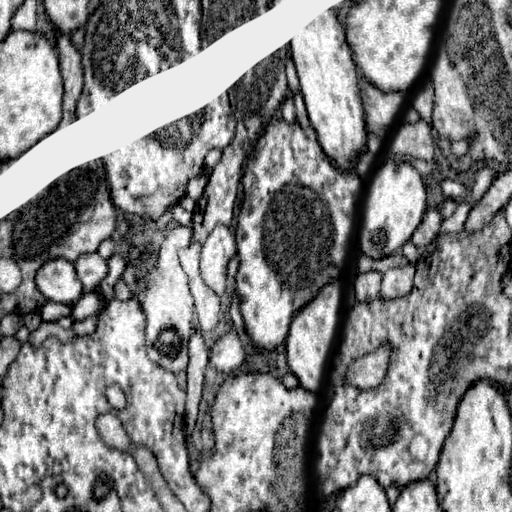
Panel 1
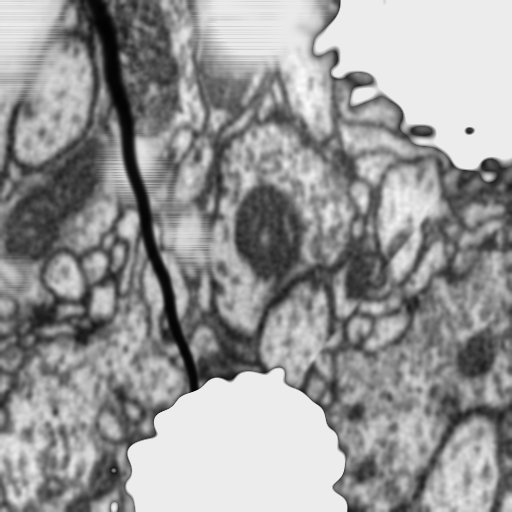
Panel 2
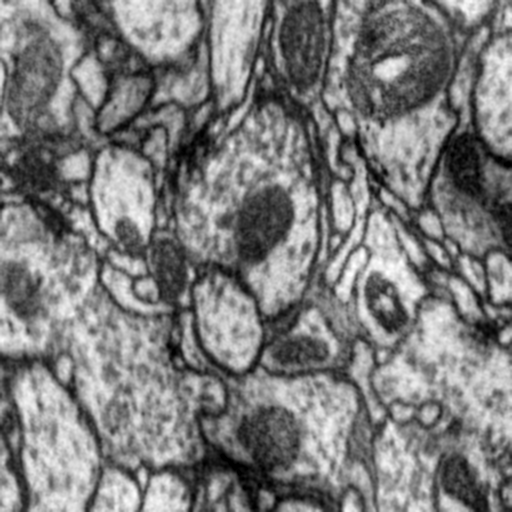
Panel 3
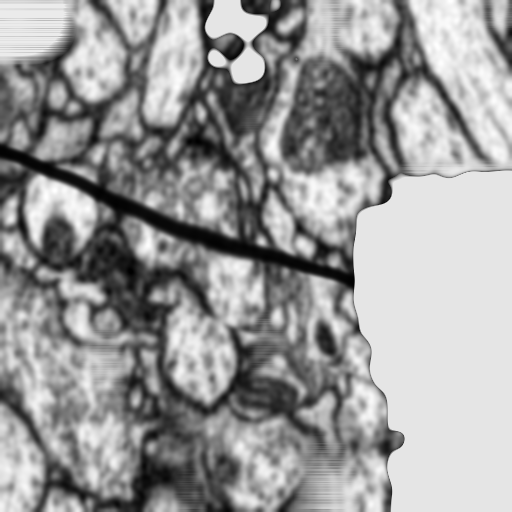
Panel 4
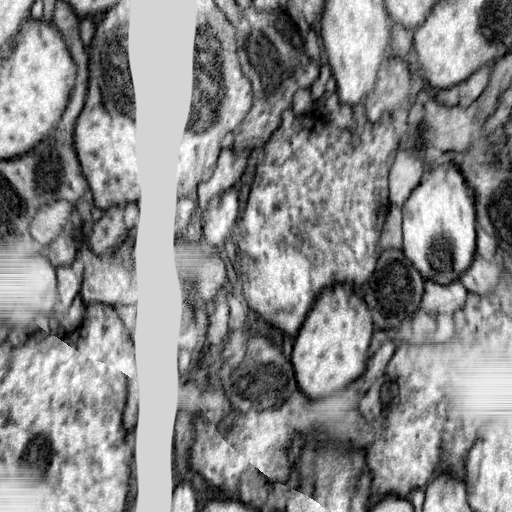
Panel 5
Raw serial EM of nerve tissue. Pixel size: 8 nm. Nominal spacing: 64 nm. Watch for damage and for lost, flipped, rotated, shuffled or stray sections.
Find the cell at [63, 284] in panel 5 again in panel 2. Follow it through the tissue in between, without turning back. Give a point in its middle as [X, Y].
[95, 264]

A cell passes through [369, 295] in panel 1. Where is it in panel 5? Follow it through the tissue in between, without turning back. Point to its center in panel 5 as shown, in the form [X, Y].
[424, 326]

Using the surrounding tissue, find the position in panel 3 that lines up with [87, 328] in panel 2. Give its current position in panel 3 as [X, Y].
[486, 328]

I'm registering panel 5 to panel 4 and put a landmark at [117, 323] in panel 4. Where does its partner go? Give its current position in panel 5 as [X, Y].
[415, 322]

